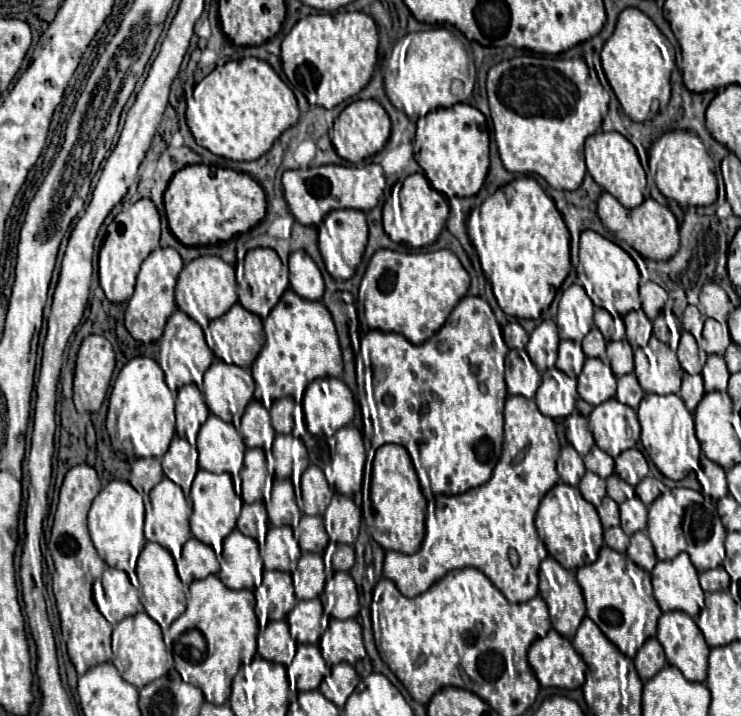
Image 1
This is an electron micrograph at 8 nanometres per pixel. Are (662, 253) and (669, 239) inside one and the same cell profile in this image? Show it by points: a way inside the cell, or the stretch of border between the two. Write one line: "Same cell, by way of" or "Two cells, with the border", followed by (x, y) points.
Same cell, by way of (666, 246)

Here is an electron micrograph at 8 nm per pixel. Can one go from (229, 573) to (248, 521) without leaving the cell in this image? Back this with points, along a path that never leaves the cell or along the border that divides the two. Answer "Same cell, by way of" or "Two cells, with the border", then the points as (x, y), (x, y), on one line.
Two cells, with the border (236, 529), (242, 532), (244, 536), (250, 536), (250, 538), (254, 538), (258, 542), (260, 550), (262, 551)

